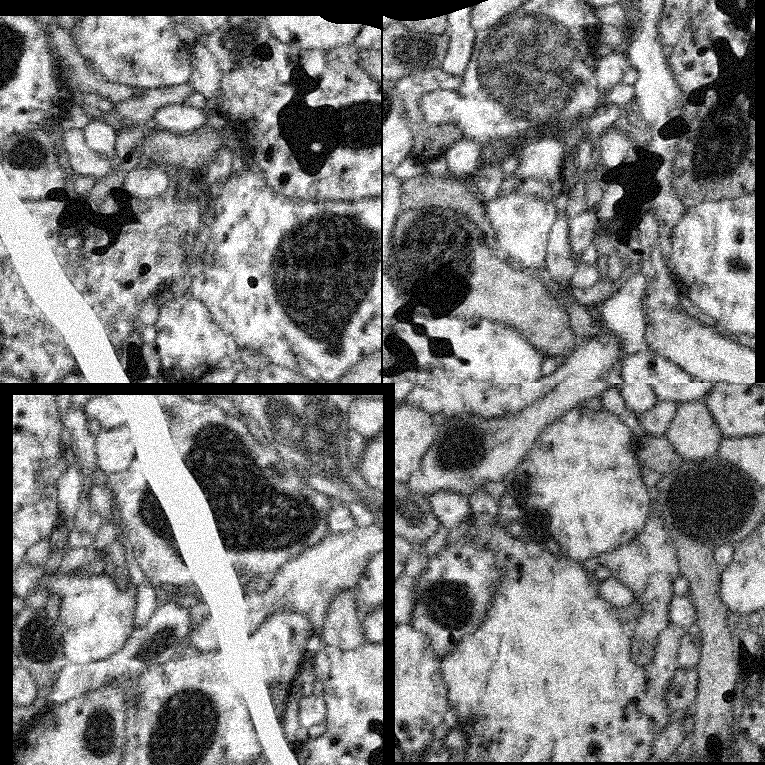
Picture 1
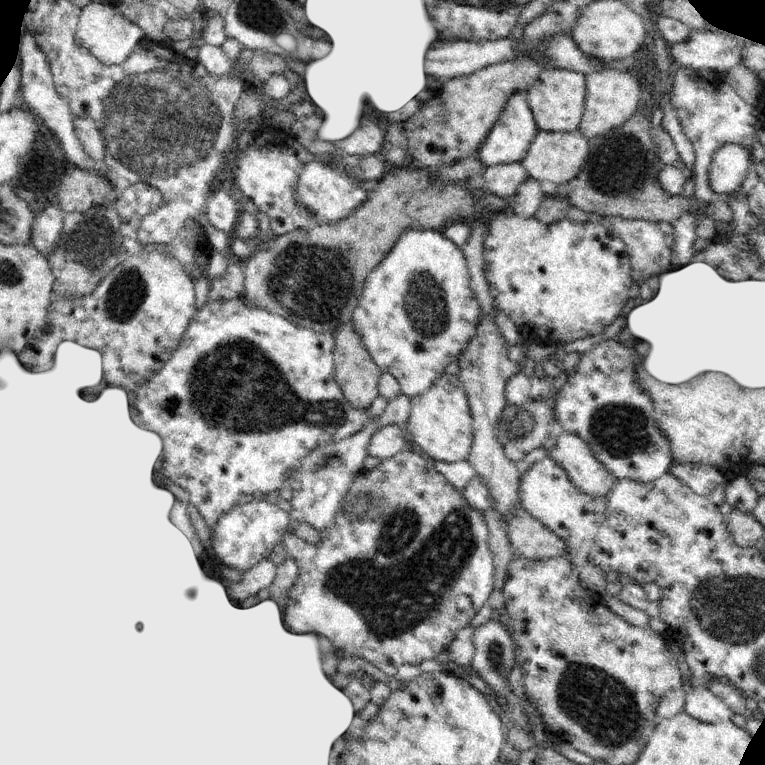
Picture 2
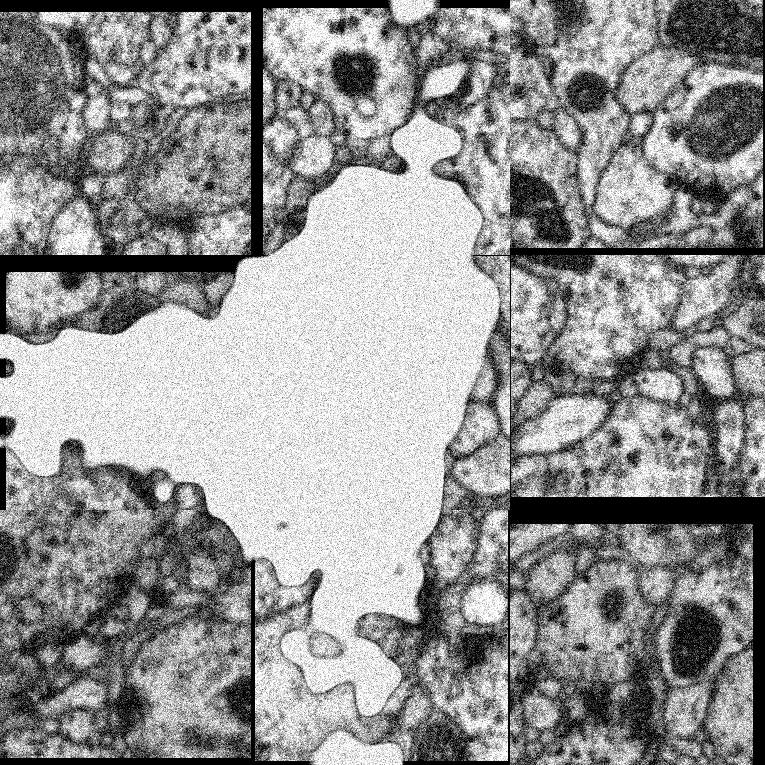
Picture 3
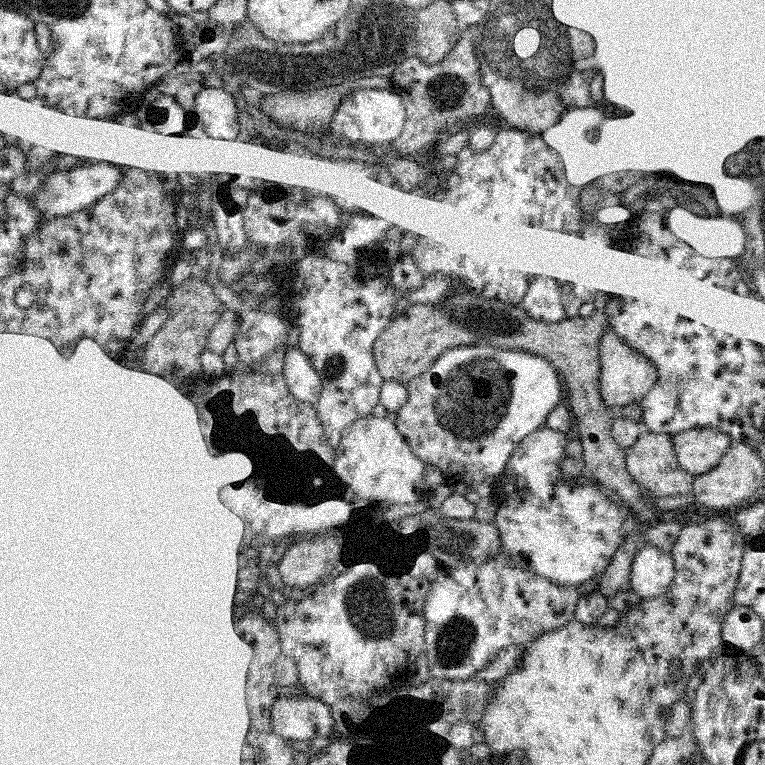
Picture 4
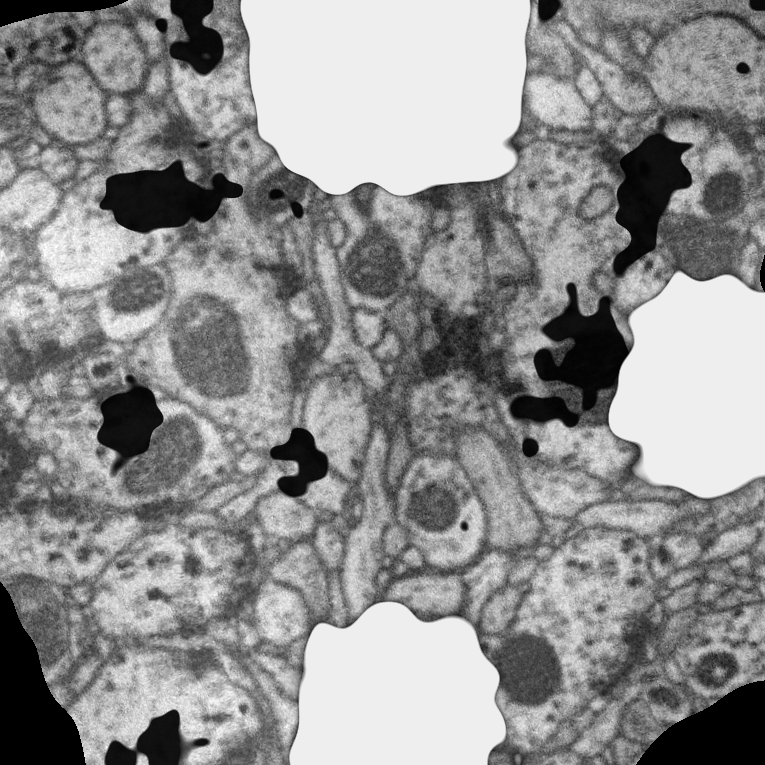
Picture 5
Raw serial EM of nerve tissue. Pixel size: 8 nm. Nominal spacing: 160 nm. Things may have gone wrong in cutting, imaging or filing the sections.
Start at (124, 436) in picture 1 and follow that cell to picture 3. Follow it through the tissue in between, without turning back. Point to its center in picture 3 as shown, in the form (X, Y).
(84, 693)

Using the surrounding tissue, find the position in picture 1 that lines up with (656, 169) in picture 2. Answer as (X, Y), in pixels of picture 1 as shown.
(720, 529)

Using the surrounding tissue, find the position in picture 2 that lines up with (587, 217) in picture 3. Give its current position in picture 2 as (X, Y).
(451, 467)

